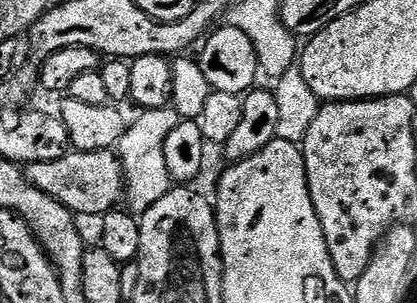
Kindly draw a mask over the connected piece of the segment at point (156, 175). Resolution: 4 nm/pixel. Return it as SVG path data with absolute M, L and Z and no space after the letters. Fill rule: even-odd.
M169 105L164 108L141 110L140 116L129 122L118 144L120 164L124 170L124 189L126 192L127 210L133 213L148 211L174 184L170 177L170 169L166 169L166 137L174 133L174 129L182 121L176 108Z

